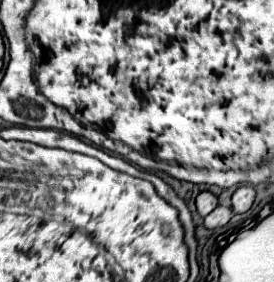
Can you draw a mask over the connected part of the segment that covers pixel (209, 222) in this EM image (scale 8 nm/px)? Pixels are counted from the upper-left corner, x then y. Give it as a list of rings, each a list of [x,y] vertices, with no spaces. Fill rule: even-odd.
[[[218,205],[210,215],[204,217],[204,227],[208,229],[214,229],[214,227],[222,227],[226,225],[230,219],[232,219],[232,209],[230,207],[224,207],[224,205]]]

